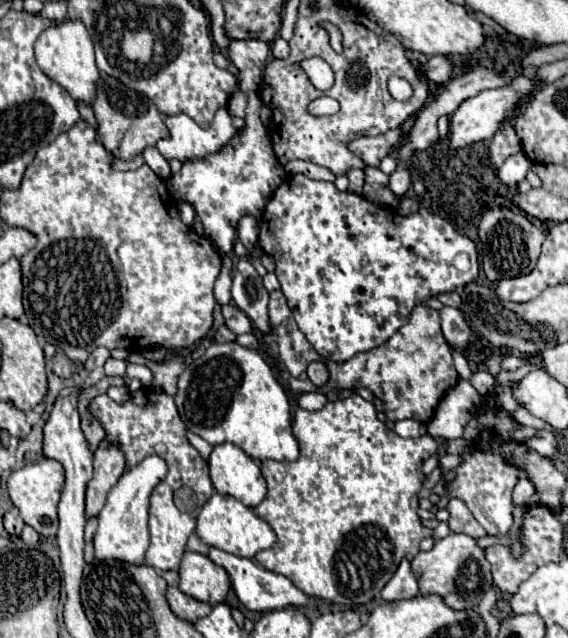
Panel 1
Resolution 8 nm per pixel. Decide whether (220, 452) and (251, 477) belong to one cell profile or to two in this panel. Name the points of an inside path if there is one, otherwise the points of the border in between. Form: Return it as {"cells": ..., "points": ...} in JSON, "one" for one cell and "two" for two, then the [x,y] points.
{"cells":"one","points":[[236,479]]}

